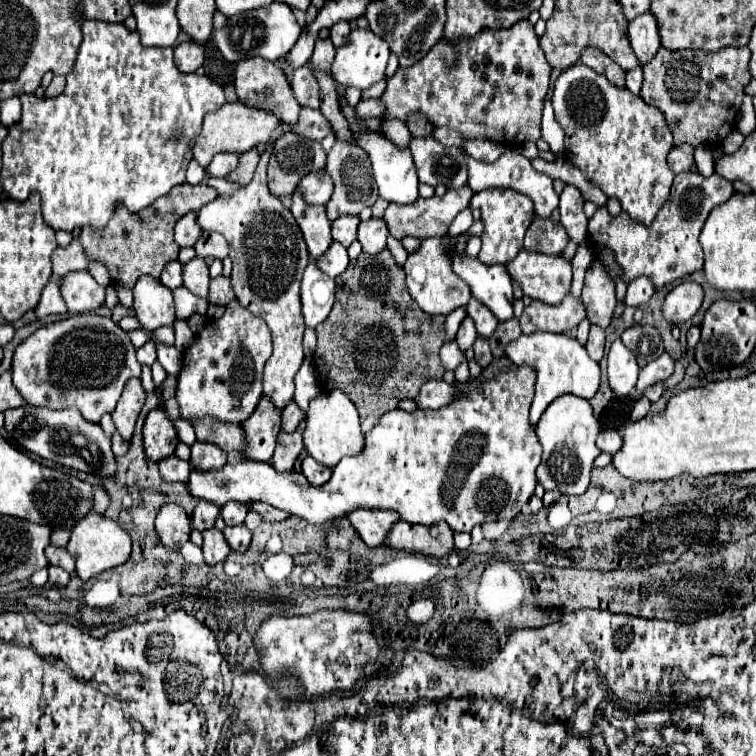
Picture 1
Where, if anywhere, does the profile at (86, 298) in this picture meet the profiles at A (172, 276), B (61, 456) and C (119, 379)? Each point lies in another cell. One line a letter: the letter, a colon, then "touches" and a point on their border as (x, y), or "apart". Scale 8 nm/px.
A: apart
B: apart
C: touches (81, 313)

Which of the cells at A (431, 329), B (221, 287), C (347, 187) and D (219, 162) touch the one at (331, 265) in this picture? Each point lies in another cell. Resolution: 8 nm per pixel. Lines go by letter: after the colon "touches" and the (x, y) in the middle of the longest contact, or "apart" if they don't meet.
A: touches (344, 270)
B: apart
C: apart
D: apart

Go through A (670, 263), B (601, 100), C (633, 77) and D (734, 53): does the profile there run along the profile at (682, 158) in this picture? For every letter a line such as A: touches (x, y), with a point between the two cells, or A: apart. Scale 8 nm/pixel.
A: touches (683, 172)
B: touches (667, 162)
C: apart
D: touches (686, 143)

